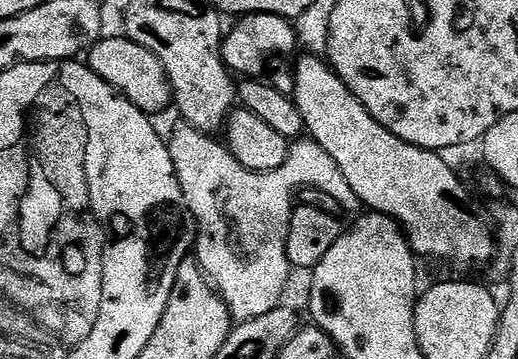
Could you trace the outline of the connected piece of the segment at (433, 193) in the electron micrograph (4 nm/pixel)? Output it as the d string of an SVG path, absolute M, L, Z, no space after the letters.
M307 54L293 69L293 77L295 79L294 100L297 108L303 117L303 125L306 133L309 135L312 142L321 144L321 148L325 148L325 152L329 152L329 156L333 156L333 160L337 160L337 168L341 168L341 176L345 176L345 180L349 180L349 188L353 188L353 192L357 192L357 196L363 201L364 207L368 211L376 214L383 214L386 218L392 218L394 222L399 224L399 229L402 230L404 236L407 237L407 243L410 244L412 251L420 259L436 258L439 262L448 262L451 266L479 266L482 262L490 263L497 254L497 242L491 234L487 231L487 226L481 219L475 215L475 210L471 207L471 194L465 187L459 183L459 178L455 175L455 170L446 162L442 153L433 150L422 150L413 144L409 144L405 140L401 140L397 136L393 136L393 132L389 132L378 122L373 120L373 116L363 105L357 100L357 96L353 96L353 92L346 84L339 79L338 74L331 69L330 65L322 57L314 58L313 55Z

